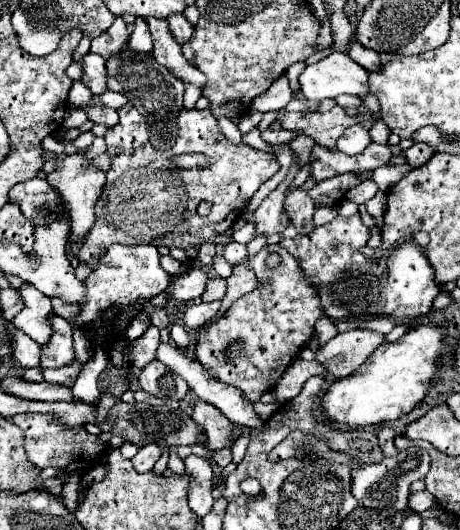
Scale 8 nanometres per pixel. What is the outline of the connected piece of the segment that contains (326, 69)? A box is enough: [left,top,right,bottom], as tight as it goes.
[300,53,368,99]

